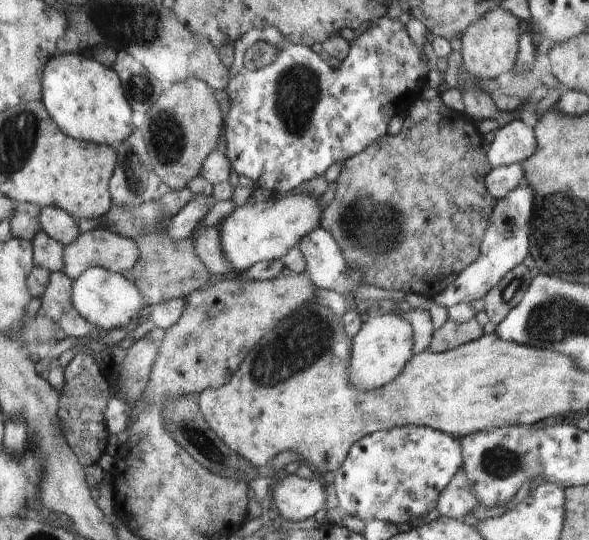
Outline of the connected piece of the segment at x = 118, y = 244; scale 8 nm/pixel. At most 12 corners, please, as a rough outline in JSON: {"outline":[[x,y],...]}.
{"outline":[[98,227],[64,244],[72,280],[97,266],[122,274],[139,261],[136,240]]}

